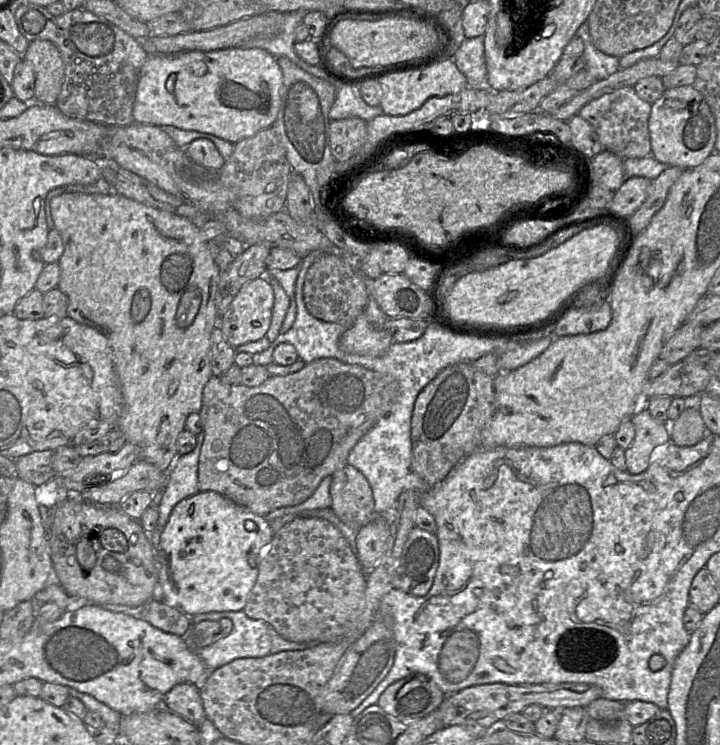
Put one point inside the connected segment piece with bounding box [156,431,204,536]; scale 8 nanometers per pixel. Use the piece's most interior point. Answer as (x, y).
(182, 482)

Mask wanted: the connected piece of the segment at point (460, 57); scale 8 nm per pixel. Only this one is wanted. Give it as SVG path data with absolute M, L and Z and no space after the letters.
M484 35L466 38L450 58L466 77L468 86L486 85L487 68L484 55Z

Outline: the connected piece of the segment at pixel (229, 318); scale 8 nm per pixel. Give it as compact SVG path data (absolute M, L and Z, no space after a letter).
M265 276L249 281L238 291L226 312L219 317L218 327L233 348L263 338L271 324L274 292Z

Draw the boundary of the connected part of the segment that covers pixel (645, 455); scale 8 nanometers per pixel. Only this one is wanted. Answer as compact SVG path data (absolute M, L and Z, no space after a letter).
M640 405L630 419L635 426L635 437L625 449L626 471L639 474L650 465L653 450L669 443L670 425L654 419L645 405Z

